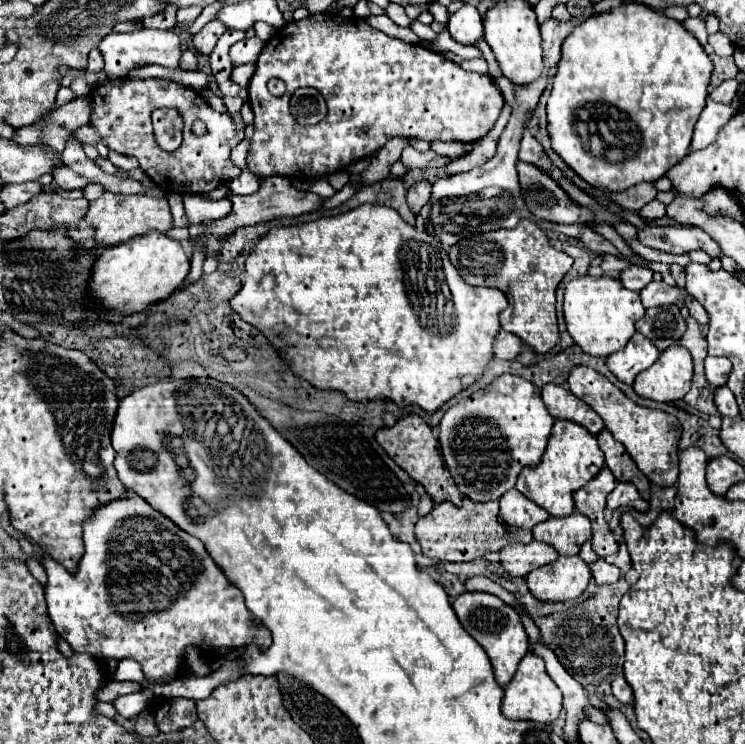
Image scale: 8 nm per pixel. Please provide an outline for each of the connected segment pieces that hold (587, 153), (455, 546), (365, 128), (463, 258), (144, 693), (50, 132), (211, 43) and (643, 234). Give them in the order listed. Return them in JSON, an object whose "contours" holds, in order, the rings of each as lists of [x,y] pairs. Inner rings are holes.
{"contours":[[[[624,1],[620,7],[610,9],[608,13],[588,17],[580,25],[574,27],[574,31],[564,39],[562,43],[562,59],[558,63],[558,73],[554,77],[552,85],[552,95],[548,99],[548,135],[552,141],[552,149],[562,157],[562,161],[576,171],[586,183],[590,183],[596,189],[604,191],[626,191],[632,185],[638,185],[642,181],[654,183],[656,179],[664,177],[670,167],[674,167],[682,157],[688,155],[690,141],[692,141],[692,131],[694,125],[704,109],[706,103],[706,89],[710,83],[710,73],[712,73],[712,61],[700,41],[684,29],[684,25],[676,19],[666,17],[664,13],[652,11],[648,5],[636,3],[636,1]]],[[[464,499],[464,505],[456,507],[452,503],[438,503],[426,517],[420,517],[414,531],[422,553],[436,561],[472,561],[484,557],[490,551],[500,551],[504,545],[516,541],[528,545],[532,541],[532,533],[526,529],[510,529],[498,515],[498,501],[474,503]]],[[[332,13],[310,15],[304,21],[292,21],[278,29],[264,45],[256,73],[250,79],[250,105],[256,115],[252,149],[248,153],[248,169],[258,177],[282,175],[290,179],[314,179],[346,169],[352,161],[374,155],[392,137],[424,139],[424,141],[462,141],[472,143],[482,139],[496,123],[504,97],[486,75],[470,73],[420,45],[408,45],[392,39],[386,33],[370,27],[364,19],[344,19]],[[270,77],[280,77],[288,91],[282,97],[270,95],[266,83]],[[298,87],[314,87],[328,103],[328,115],[314,127],[298,125],[290,113],[290,99]]],[[[522,219],[514,229],[464,237],[450,249],[448,257],[468,285],[494,287],[508,297],[510,307],[500,315],[504,331],[518,335],[536,353],[548,353],[560,341],[554,307],[556,287],[572,267],[572,257],[556,251],[536,223]]],[[[142,689],[142,691],[136,691],[136,693],[130,693],[130,695],[122,695],[118,699],[114,699],[114,707],[116,711],[122,715],[122,717],[136,717],[146,705],[148,701],[154,697],[154,693],[150,689]]],[[[74,99],[64,107],[56,109],[46,121],[40,121],[32,127],[16,129],[12,139],[22,145],[34,145],[38,141],[46,141],[50,147],[64,151],[66,143],[72,139],[72,133],[88,123],[90,115],[90,99]]],[[[210,21],[208,25],[204,25],[196,35],[192,35],[192,45],[198,53],[202,55],[210,55],[212,49],[216,47],[216,41],[220,39],[222,33],[226,33],[228,27],[222,21]]],[[[646,223],[644,229],[638,229],[638,239],[654,249],[662,249],[672,255],[682,255],[694,249],[702,249],[712,257],[720,257],[718,243],[698,227],[676,227],[676,225],[656,225]]]]}

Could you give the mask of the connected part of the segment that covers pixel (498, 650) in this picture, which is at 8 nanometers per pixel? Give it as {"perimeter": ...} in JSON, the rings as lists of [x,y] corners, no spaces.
{"perimeter":[[[462,593],[458,599],[452,603],[462,627],[482,645],[486,651],[492,667],[494,667],[494,677],[500,687],[506,687],[522,657],[528,653],[528,635],[520,623],[520,617],[514,607],[506,605],[502,599],[490,593]]]}

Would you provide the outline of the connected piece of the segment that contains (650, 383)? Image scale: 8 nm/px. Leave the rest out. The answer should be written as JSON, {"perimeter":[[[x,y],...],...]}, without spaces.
{"perimeter":[[[672,345],[662,351],[656,363],[646,369],[634,381],[634,391],[640,397],[670,403],[684,399],[692,381],[692,361],[690,351],[682,349],[682,345]]]}

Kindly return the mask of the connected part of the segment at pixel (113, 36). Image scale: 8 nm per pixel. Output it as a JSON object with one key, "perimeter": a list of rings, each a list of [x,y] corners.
{"perimeter":[[[140,29],[134,33],[110,33],[98,43],[98,51],[104,57],[104,73],[114,77],[126,77],[136,65],[162,65],[170,69],[180,67],[180,39],[174,31],[154,31],[154,29]]]}

